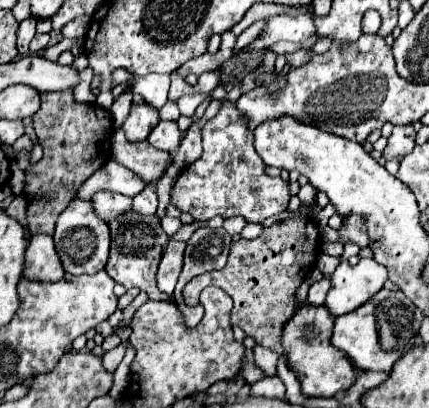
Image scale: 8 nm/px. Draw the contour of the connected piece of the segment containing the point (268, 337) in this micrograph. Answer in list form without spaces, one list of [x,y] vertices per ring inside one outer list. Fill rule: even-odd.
[[[304,215],[290,217],[274,223],[264,229],[256,239],[240,239],[232,243],[228,263],[220,271],[210,271],[206,275],[194,277],[184,287],[186,305],[198,305],[200,291],[208,285],[216,285],[224,289],[232,301],[232,317],[230,323],[240,327],[248,337],[252,337],[258,345],[264,345],[276,353],[284,353],[282,349],[282,329],[286,321],[296,313],[294,293],[306,275],[316,263],[316,251],[320,247],[320,231],[318,225]],[[312,251],[312,257],[306,257]]]

